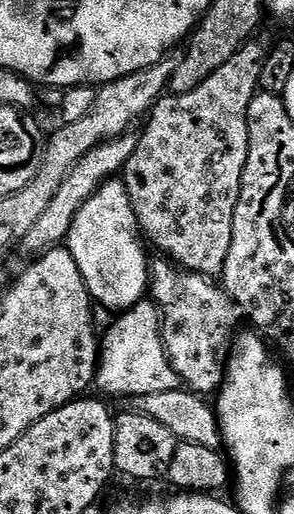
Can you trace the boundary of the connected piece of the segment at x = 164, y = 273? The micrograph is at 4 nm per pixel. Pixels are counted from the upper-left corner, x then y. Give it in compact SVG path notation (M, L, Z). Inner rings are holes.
M164 257L158 260L151 267L151 299L159 308L166 356L188 390L202 397L212 396L223 382L223 352L234 334L235 304L212 278L186 271Z

